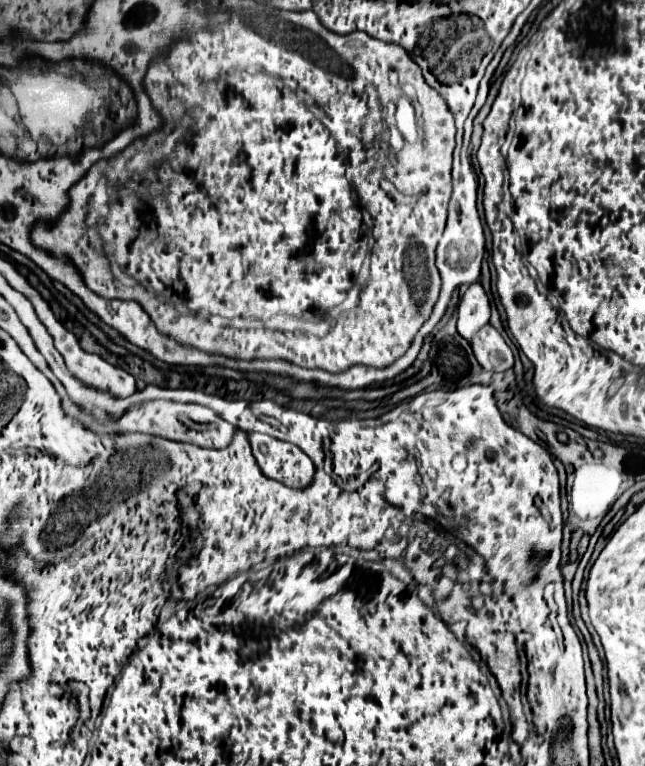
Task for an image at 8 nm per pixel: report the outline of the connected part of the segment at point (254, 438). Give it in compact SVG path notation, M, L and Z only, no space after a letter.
M250 432L247 435L252 453L266 477L296 489L312 483L314 465L300 447L264 433Z

